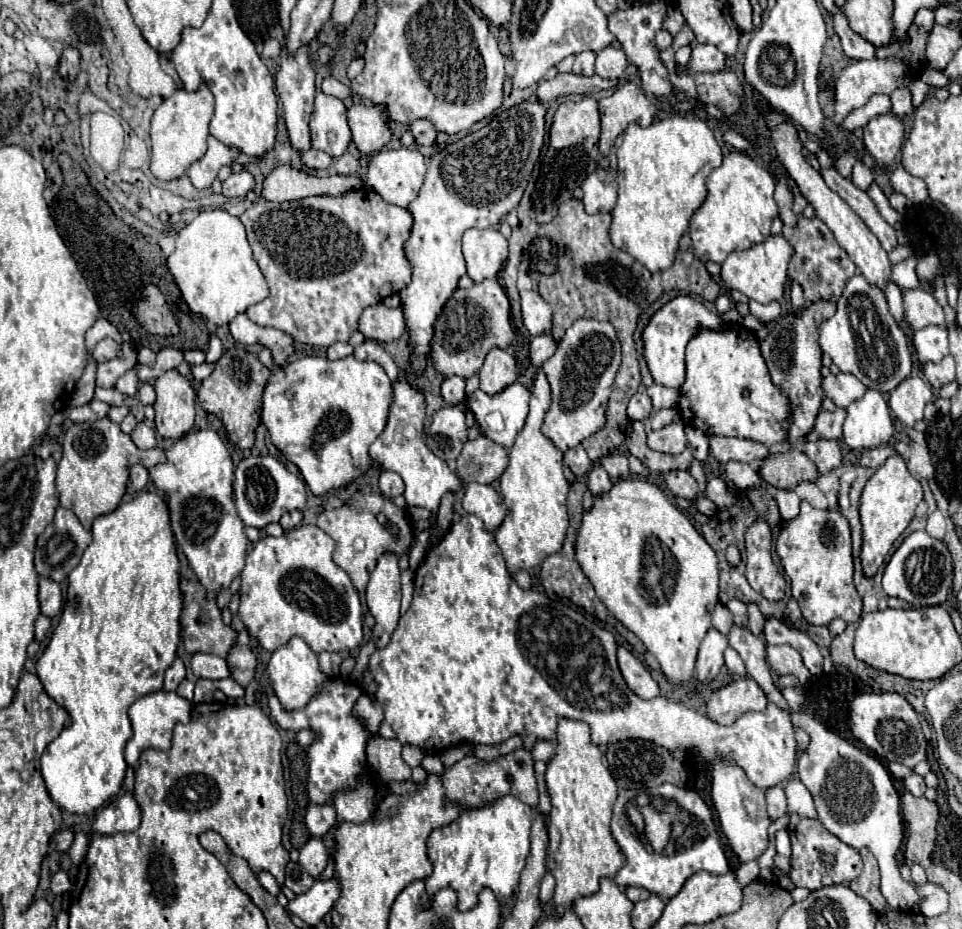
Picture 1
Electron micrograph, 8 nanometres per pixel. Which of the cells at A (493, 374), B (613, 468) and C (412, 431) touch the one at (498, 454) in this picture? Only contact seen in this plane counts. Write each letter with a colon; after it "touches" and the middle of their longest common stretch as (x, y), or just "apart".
A: apart
B: apart
C: touches (459, 477)

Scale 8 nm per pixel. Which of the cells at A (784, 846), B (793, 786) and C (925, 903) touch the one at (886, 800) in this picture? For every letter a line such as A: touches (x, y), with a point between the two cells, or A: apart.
A: apart
B: touches (809, 792)
C: touches (908, 883)

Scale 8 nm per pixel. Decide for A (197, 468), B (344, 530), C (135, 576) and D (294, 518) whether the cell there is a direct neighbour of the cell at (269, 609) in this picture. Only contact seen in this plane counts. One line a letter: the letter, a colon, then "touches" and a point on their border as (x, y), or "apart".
A: touches (244, 562)
B: touches (334, 560)
C: apart
D: touches (293, 527)

